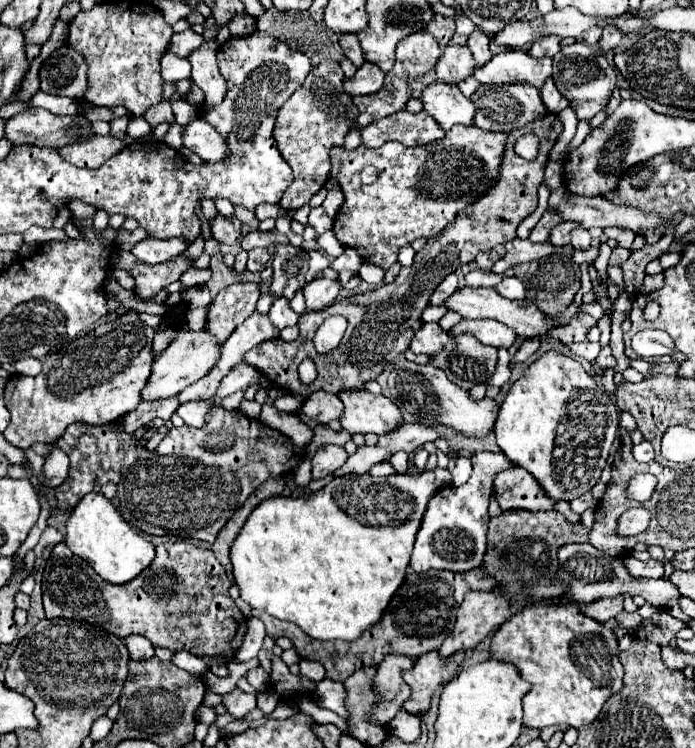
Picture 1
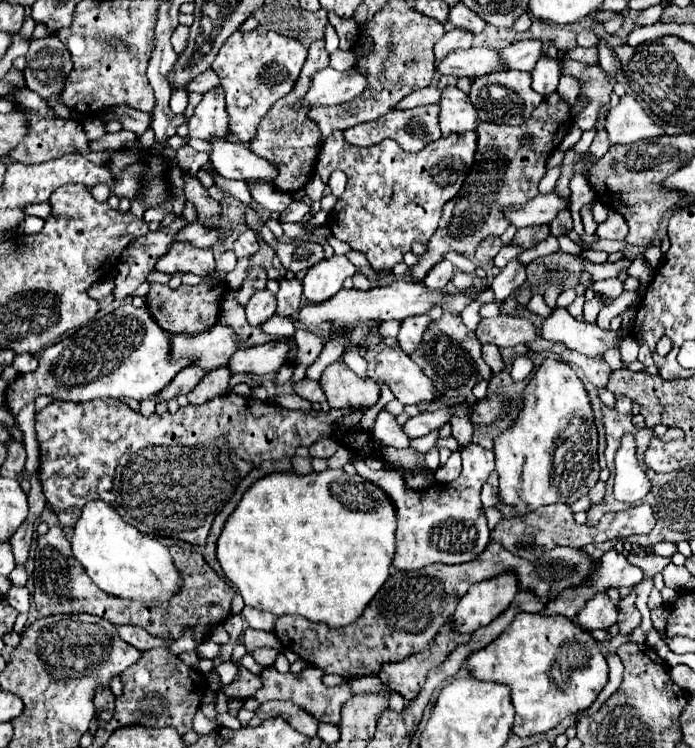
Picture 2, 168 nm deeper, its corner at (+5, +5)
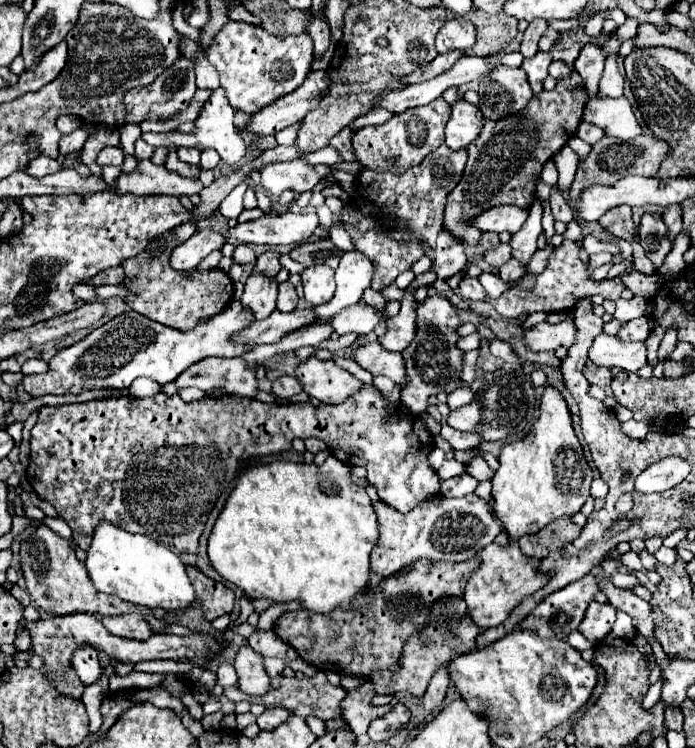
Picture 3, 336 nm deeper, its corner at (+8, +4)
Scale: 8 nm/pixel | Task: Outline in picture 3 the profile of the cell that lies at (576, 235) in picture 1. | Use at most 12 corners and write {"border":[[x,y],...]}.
{"border":[[558,187],[550,191],[554,219],[570,223],[572,209]]}

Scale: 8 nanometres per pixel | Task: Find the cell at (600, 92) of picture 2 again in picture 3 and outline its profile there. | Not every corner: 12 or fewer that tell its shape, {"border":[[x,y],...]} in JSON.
{"border":[[580,123],[576,135],[594,145],[604,131],[590,123]]}

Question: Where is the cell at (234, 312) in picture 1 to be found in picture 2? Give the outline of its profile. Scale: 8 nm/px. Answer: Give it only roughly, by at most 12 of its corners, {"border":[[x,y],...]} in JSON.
{"border":[[263,266],[251,268],[235,300],[241,306],[249,302],[253,292],[265,288]]}

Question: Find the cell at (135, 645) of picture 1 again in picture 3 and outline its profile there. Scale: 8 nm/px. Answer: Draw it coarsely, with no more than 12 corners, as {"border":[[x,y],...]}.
{"border":[[142,615],[102,617],[118,637],[144,641],[152,635]]}

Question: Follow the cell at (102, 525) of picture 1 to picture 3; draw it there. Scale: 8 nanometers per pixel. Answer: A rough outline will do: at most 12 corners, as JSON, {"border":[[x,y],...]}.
{"border":[[108,521],[84,565],[98,591],[176,613],[196,599],[174,551]]}

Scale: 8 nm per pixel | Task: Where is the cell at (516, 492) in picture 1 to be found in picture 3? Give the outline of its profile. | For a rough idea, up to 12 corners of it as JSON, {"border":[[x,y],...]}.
{"border":[[482,457],[466,465],[474,479],[490,479],[494,475]]}

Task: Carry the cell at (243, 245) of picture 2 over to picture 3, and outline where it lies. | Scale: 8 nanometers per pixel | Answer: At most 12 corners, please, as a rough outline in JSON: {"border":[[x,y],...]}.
{"border":[[250,245],[234,249],[234,261],[240,265],[254,263],[256,253]]}

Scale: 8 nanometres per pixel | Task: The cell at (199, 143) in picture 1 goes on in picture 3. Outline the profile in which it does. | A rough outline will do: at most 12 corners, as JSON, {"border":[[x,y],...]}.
{"border":[[304,159],[266,165],[264,189],[312,191],[320,183],[314,165]]}

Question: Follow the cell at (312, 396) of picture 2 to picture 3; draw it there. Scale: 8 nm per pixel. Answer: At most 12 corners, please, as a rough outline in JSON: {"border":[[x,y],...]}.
{"border":[[278,377],[272,383],[272,393],[288,399],[302,391],[296,377]]}

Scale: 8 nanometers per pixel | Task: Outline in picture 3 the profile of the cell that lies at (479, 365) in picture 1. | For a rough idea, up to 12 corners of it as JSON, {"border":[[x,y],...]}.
{"border":[[442,295],[416,305],[416,337],[402,351],[400,399],[426,399],[460,387],[460,317]]}

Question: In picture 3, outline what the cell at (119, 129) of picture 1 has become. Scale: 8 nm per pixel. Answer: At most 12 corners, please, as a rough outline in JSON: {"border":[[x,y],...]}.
{"border":[[86,131],[74,133],[60,137],[60,155],[80,151],[86,141]]}

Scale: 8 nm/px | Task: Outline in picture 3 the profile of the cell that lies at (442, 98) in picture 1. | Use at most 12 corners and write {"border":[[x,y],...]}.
{"border":[[464,99],[452,105],[446,145],[468,147],[482,131],[484,115]]}

